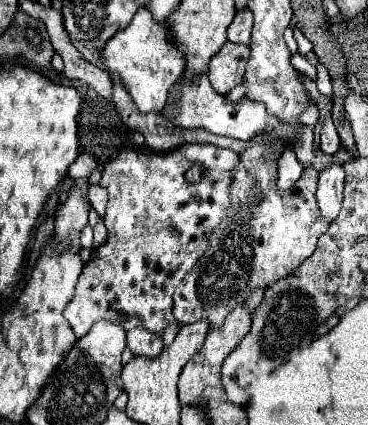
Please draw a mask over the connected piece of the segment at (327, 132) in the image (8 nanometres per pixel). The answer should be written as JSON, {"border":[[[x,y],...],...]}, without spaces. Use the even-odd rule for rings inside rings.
{"border":[[[327,114],[325,116],[325,122],[323,122],[323,128],[321,128],[321,144],[319,144],[319,148],[325,152],[325,154],[335,154],[337,150],[339,150],[339,136],[337,136],[337,132],[335,132],[335,126],[333,126],[333,120],[331,120],[331,116]]]}

